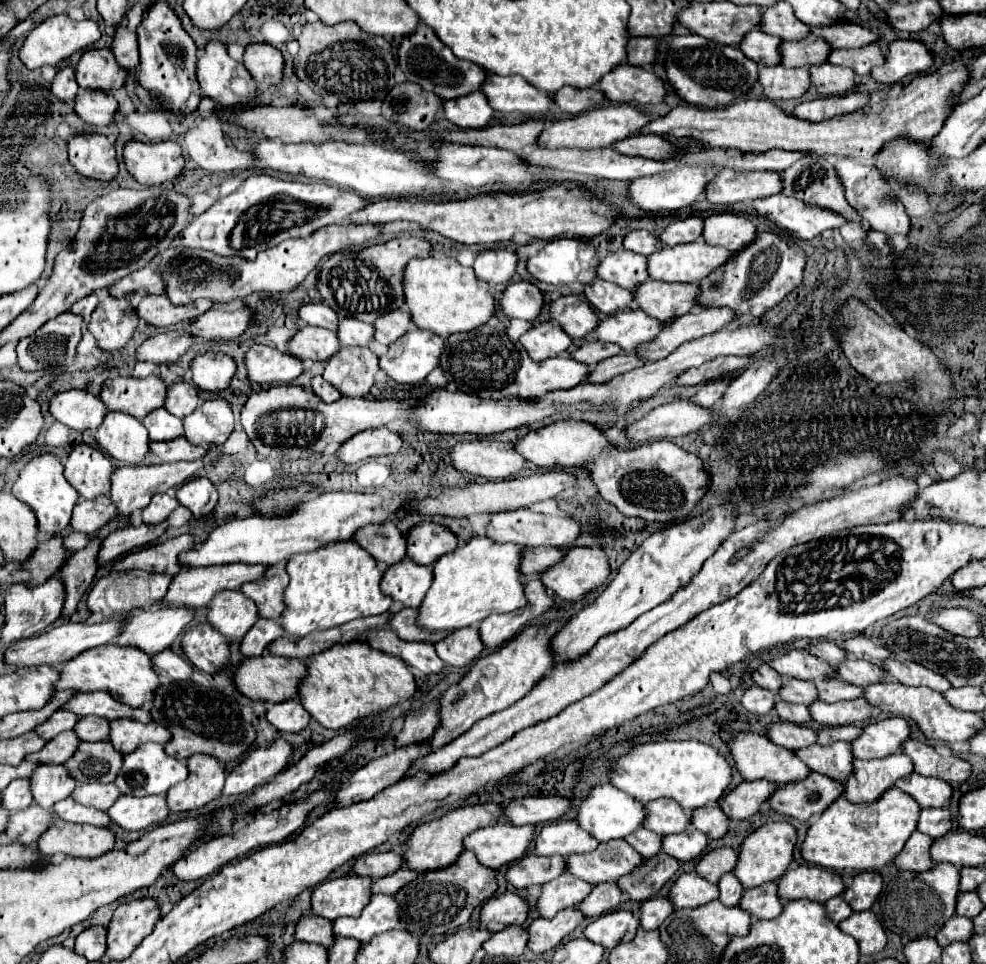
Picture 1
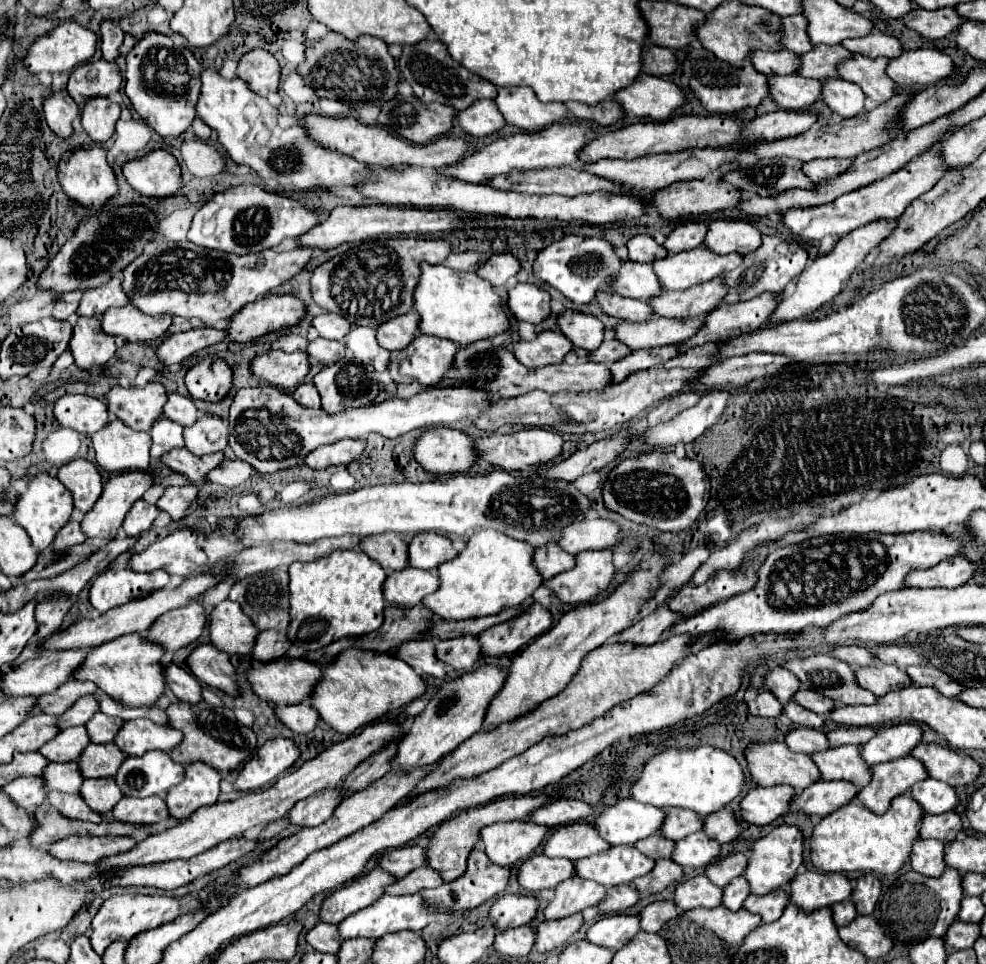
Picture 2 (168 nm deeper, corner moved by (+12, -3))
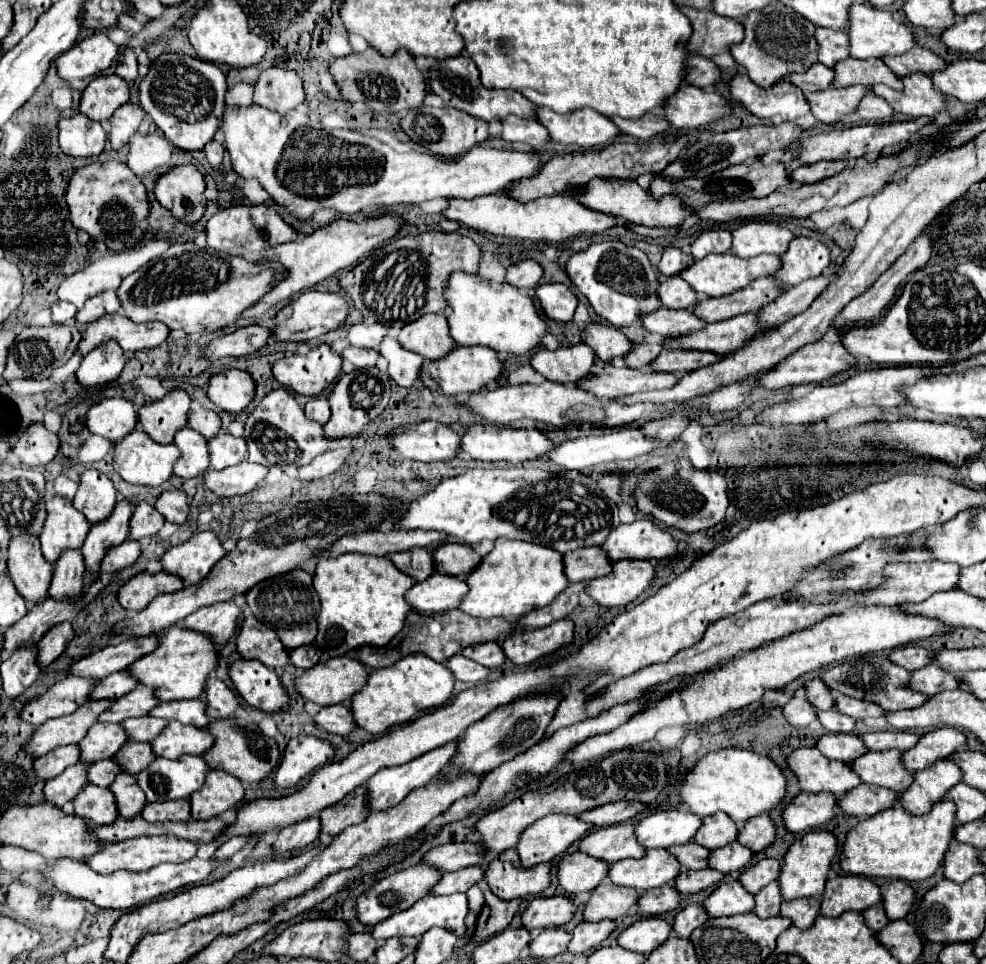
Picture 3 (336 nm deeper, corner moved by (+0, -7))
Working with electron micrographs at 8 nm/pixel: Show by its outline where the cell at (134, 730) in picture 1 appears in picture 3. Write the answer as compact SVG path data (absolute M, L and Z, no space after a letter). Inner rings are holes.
M170 721L166 731L150 743L158 757L180 759L182 755L204 755L214 745L214 737L208 729Z

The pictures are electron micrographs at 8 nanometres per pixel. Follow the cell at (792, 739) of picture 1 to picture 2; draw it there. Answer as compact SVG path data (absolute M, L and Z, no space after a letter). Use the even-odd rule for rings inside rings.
M796 727L792 731L788 731L784 735L784 743L796 751L796 753L816 753L816 751L826 751L828 743L826 743L826 735L820 729L804 729L804 727Z

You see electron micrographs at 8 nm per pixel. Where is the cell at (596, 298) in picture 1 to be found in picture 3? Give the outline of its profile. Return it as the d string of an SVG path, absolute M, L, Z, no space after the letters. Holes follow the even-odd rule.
M664 309L654 311L650 315L642 317L642 325L650 333L658 333L662 337L680 337L692 331L700 331L706 327L706 321L702 321L692 311L678 311L678 309Z

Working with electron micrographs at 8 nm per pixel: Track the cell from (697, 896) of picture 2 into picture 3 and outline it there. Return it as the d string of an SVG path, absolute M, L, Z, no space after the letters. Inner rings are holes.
M740 881L720 883L720 887L704 901L710 917L730 917L754 911L754 895L742 887Z

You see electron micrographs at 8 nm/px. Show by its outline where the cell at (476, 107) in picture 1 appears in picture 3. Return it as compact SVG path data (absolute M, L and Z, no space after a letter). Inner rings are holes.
M502 119L504 141L522 141L528 143L534 151L546 151L550 135L536 119Z

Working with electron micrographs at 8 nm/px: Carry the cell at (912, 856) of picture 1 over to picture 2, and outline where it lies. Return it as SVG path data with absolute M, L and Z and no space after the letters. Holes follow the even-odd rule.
M916 839L916 843L912 845L912 851L910 851L910 867L926 877L938 877L942 875L942 871L946 869L944 865L944 843L938 841L938 839Z

